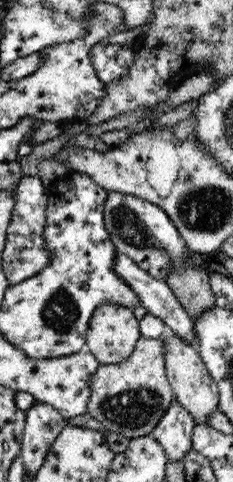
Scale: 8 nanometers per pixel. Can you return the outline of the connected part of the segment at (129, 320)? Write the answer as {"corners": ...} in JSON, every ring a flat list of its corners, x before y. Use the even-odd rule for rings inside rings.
{"corners":[[106,303,89,320,85,347,100,364,121,364,141,338,133,310]]}

